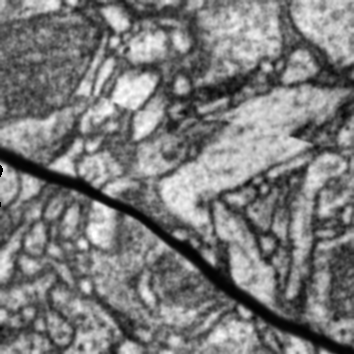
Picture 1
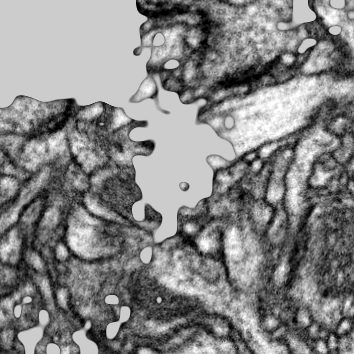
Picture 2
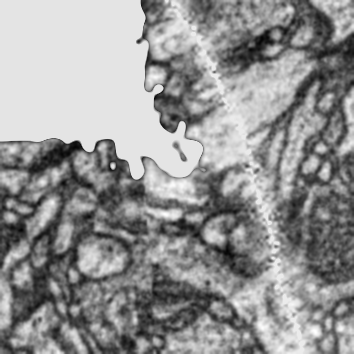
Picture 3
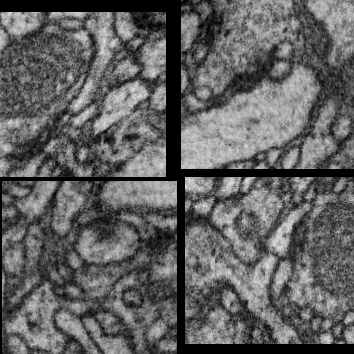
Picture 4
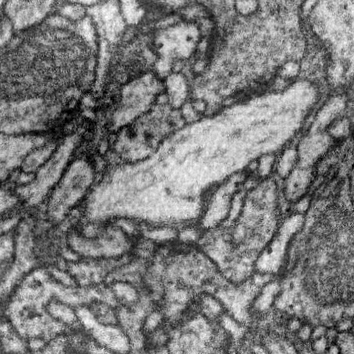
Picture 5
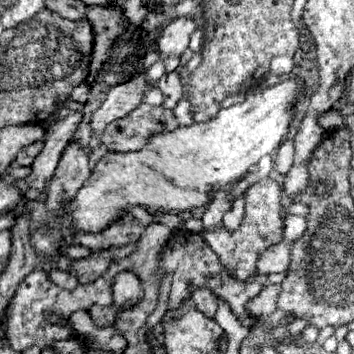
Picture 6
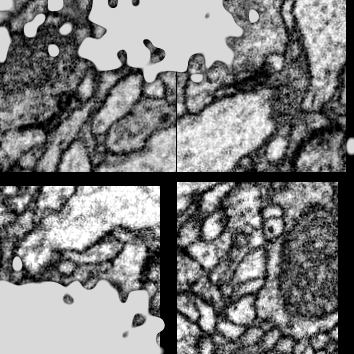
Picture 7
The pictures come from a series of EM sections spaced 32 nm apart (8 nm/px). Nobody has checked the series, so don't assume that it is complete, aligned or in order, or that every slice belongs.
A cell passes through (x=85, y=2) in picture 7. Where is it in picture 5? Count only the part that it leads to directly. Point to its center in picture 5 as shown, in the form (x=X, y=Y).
(x=75, y=12)

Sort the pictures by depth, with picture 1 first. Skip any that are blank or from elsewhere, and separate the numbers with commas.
1, 2, 3, 4, 5, 6, 7

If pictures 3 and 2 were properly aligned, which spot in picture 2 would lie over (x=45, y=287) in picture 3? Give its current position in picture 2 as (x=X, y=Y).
(x=29, y=262)

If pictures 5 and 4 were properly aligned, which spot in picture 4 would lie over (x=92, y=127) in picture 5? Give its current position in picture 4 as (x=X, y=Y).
(x=70, y=141)

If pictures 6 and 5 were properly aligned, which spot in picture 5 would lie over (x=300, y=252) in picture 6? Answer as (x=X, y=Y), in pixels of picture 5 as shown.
(x=294, y=249)

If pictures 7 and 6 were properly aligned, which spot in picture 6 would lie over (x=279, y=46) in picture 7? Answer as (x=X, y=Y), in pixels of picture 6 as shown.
(x=287, y=50)

